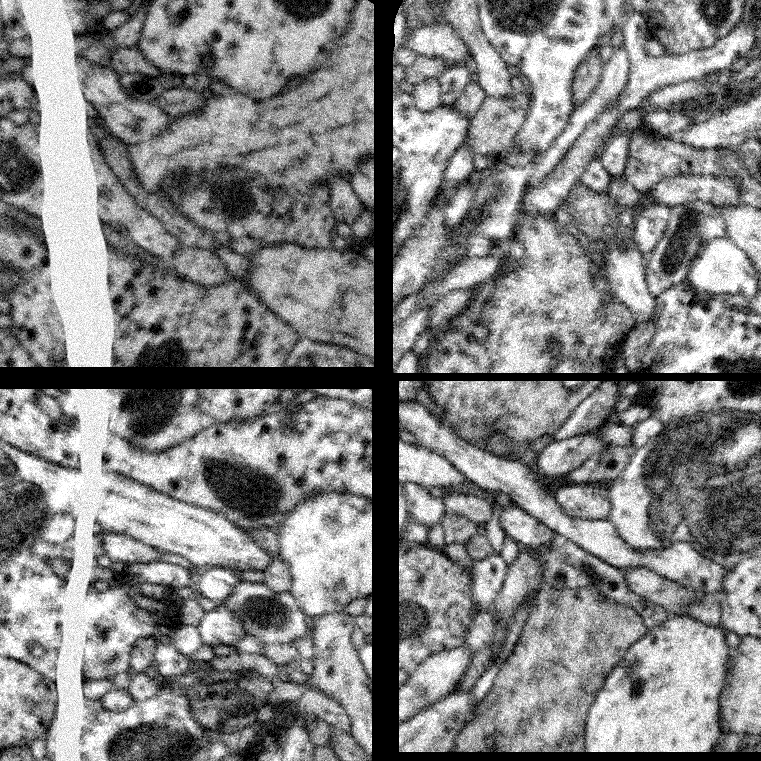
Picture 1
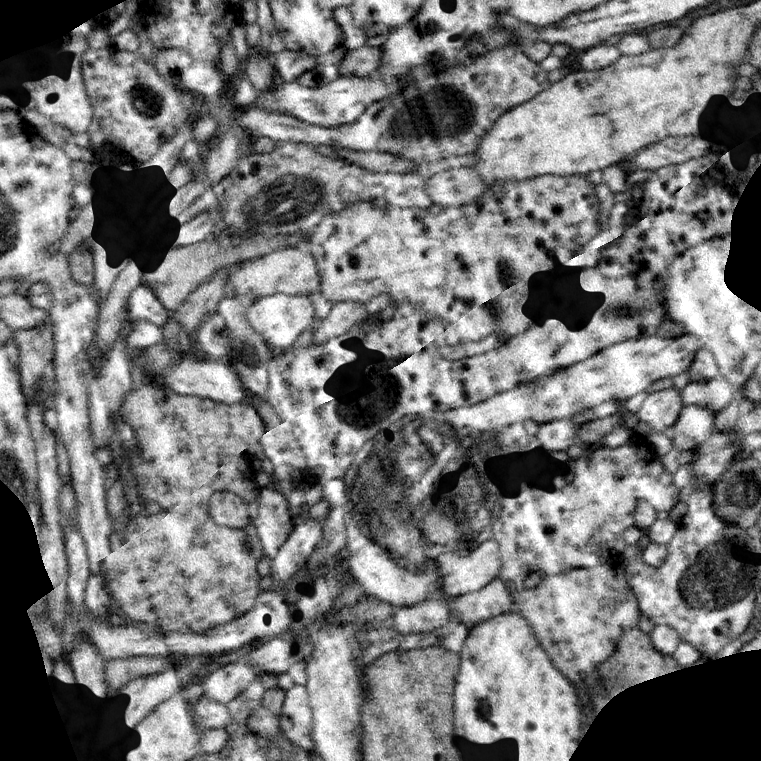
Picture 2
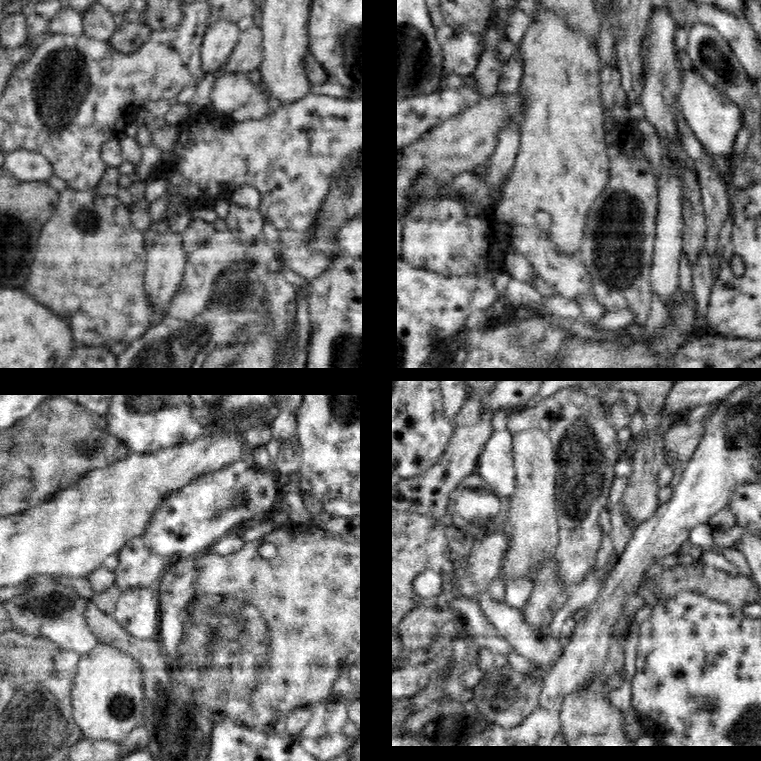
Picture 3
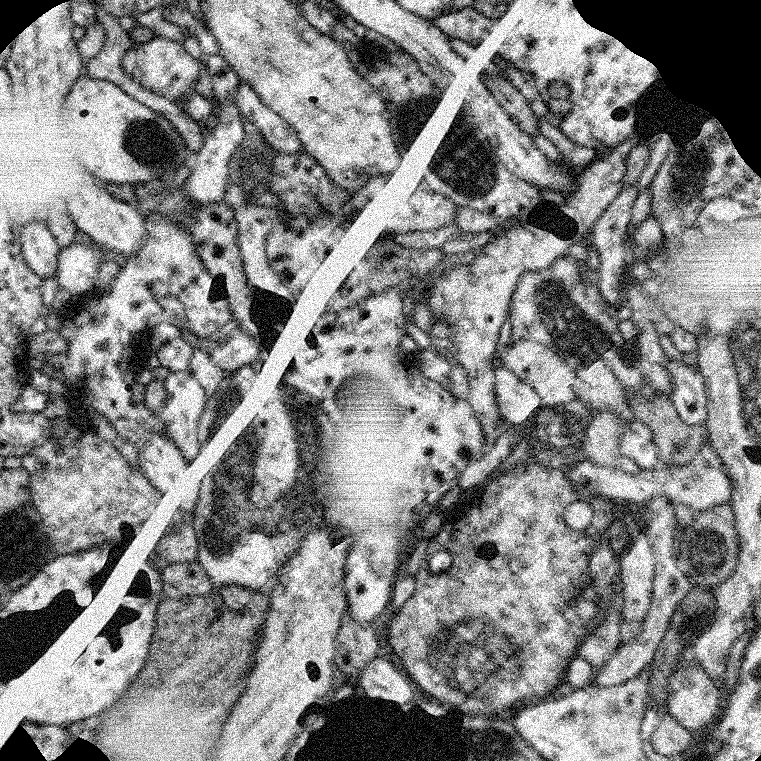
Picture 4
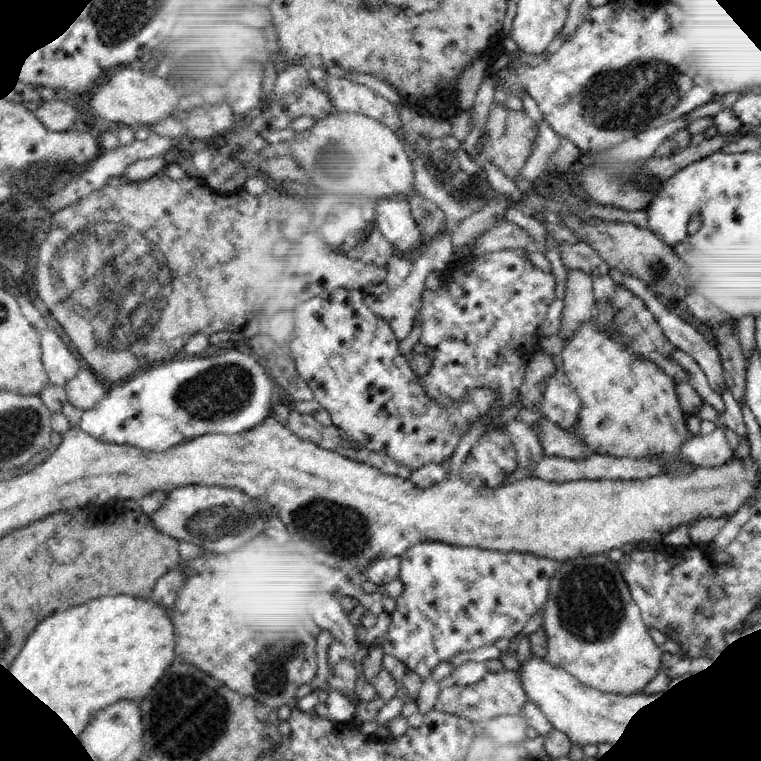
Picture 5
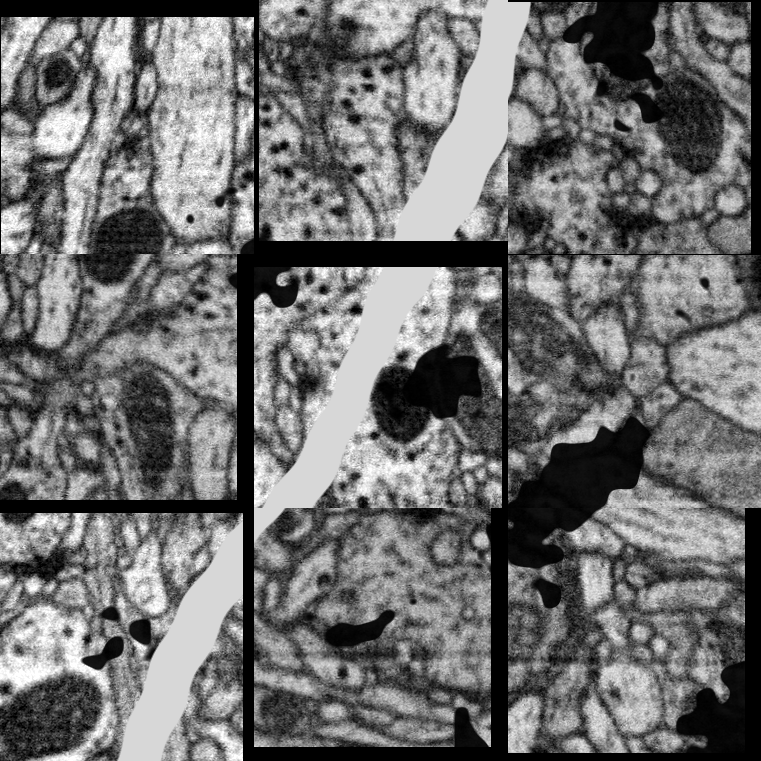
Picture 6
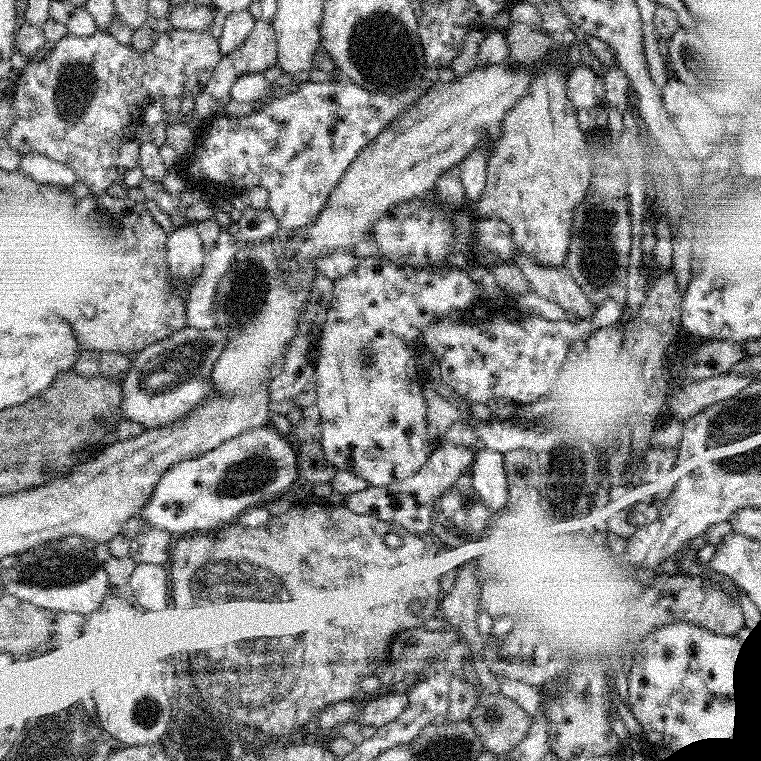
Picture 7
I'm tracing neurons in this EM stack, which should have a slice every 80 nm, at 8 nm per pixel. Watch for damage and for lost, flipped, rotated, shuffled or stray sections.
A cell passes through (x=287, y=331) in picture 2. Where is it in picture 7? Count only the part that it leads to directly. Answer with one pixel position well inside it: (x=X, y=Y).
(x=488, y=473)

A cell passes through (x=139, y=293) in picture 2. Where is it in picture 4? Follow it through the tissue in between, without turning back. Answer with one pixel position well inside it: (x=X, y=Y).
(x=637, y=442)

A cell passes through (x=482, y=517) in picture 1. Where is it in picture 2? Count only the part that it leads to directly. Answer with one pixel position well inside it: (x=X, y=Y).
(x=223, y=684)

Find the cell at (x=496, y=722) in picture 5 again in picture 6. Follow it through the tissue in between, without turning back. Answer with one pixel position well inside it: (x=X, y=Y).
(x=535, y=86)

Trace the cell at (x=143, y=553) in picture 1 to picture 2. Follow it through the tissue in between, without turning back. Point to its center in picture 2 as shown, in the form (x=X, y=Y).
(x=554, y=436)

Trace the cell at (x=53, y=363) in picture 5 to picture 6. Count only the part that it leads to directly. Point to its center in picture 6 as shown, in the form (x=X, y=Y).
(x=594, y=572)

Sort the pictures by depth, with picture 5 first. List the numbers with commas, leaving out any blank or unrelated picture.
5, 7, 3, 4, 6, 2, 1

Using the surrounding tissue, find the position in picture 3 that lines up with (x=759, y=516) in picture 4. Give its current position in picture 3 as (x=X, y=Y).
(x=563, y=708)

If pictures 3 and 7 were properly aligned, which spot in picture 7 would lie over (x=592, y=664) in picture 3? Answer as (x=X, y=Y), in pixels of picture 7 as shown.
(x=584, y=688)

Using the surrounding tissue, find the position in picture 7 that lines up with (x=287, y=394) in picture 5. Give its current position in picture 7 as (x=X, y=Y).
(x=299, y=422)

